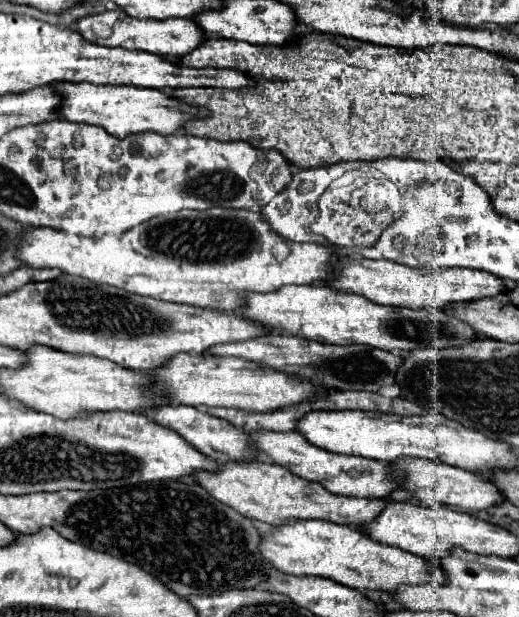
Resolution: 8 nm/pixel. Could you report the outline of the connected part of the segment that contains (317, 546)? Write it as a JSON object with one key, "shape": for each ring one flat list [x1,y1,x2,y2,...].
{"shape":[[290,520,284,526,276,526,274,534,262,536,260,552,266,560,270,560,274,564,274,568,282,570,284,574,320,576,320,578,334,580,334,582,354,588,354,590,396,592,396,588,402,584,448,584,444,572,440,568,436,568,436,564,432,564,432,568,430,568,426,558,400,550,398,546,388,546,388,544,376,542,354,526,340,526,340,524,332,524,326,520]]}

